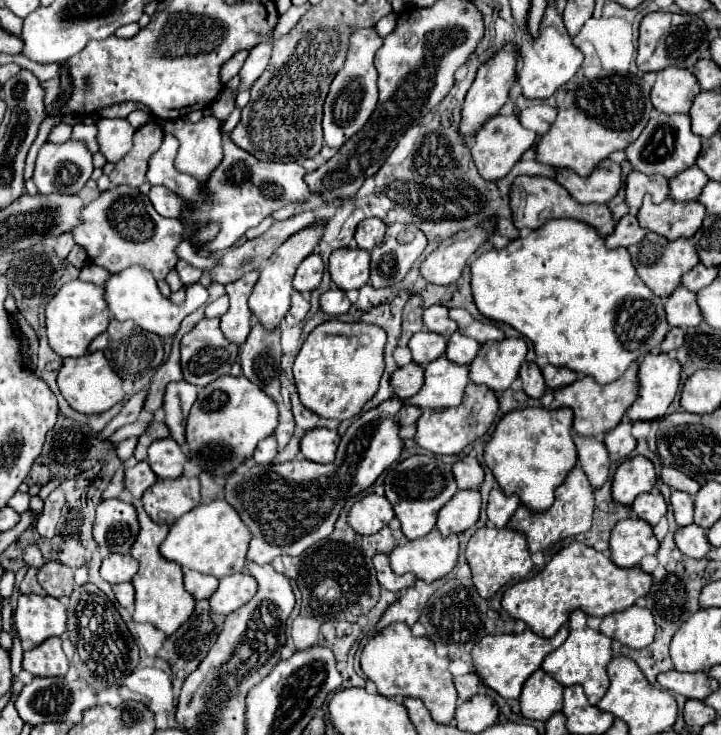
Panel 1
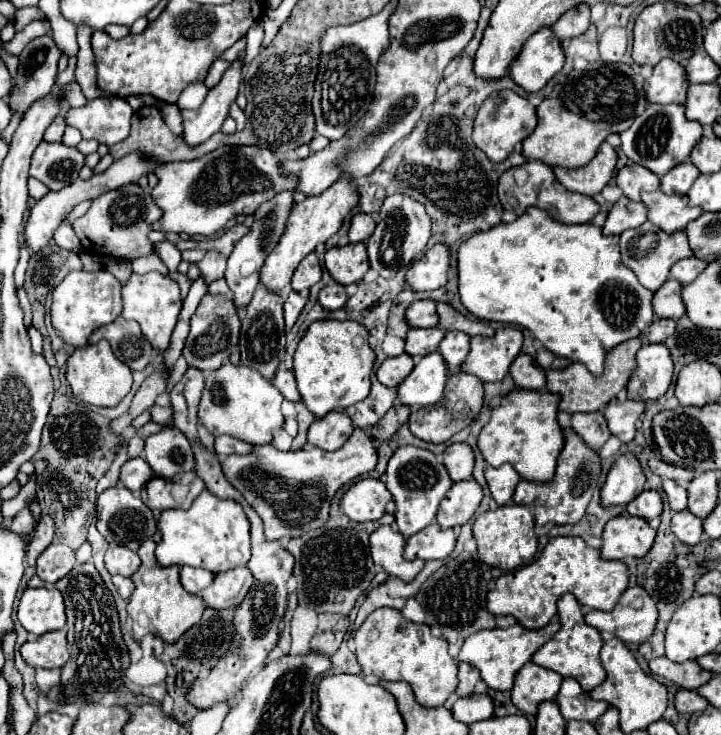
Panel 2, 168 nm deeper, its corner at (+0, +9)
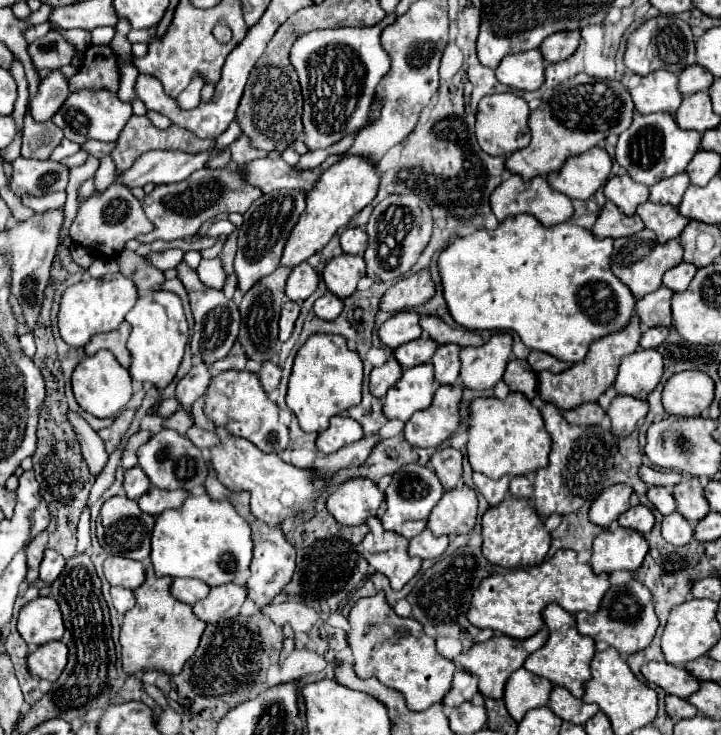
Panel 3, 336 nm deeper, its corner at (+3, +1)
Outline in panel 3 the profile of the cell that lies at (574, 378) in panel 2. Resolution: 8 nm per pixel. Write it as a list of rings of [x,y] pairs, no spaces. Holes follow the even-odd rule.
[[[636,316],[630,318],[630,322],[618,330],[612,332],[608,336],[602,336],[598,340],[594,340],[590,344],[590,350],[586,354],[586,358],[578,364],[572,364],[568,370],[554,374],[554,372],[540,372],[538,374],[538,394],[544,402],[552,402],[562,410],[570,410],[572,406],[580,406],[582,402],[592,402],[598,400],[598,396],[610,386],[614,384],[614,378],[618,374],[618,366],[622,356],[632,354],[634,350],[638,350],[638,342],[640,342],[640,320]]]

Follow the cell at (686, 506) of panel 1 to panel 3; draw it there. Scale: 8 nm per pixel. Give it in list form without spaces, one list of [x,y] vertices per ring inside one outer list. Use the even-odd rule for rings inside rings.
[[[652,486],[652,488],[648,488],[646,496],[648,496],[648,500],[656,506],[656,510],[658,510],[660,514],[670,514],[670,512],[676,510],[676,506],[674,506],[674,496],[672,496],[672,490],[670,490],[670,488]]]

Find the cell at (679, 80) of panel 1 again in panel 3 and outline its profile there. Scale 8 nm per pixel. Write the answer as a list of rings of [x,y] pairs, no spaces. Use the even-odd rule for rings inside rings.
[[[654,70],[648,76],[642,76],[640,84],[630,90],[634,108],[642,114],[668,112],[676,114],[682,104],[682,94],[678,92],[678,76],[666,70]]]

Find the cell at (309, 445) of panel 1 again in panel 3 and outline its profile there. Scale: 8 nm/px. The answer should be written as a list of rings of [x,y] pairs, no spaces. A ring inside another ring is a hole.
[[[334,416],[330,418],[328,430],[318,436],[318,450],[324,454],[332,454],[346,444],[352,444],[364,436],[362,426],[350,416]]]

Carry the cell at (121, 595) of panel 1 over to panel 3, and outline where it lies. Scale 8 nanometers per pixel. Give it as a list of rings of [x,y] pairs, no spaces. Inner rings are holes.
[[[112,588],[110,590],[110,594],[112,594],[112,602],[114,602],[114,608],[118,610],[118,614],[124,614],[126,610],[130,610],[134,604],[136,604],[136,600],[134,600],[134,594],[132,594],[132,590],[128,590],[128,588]]]

